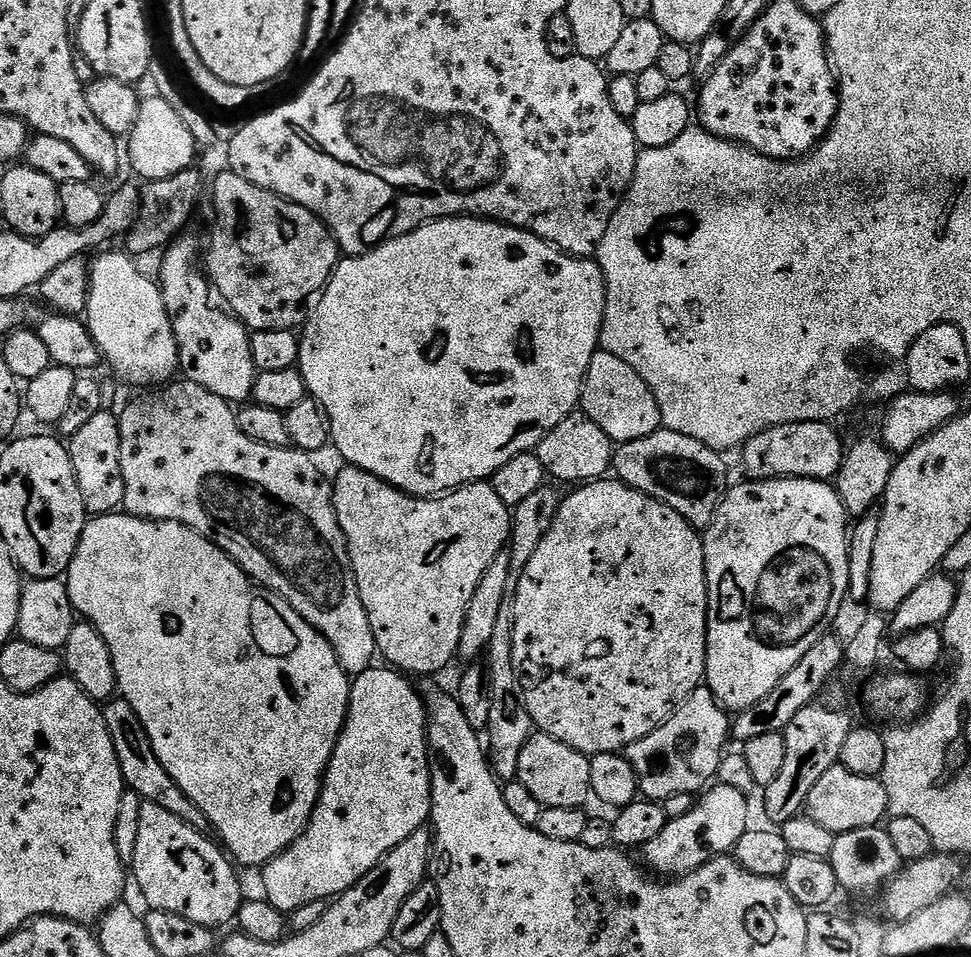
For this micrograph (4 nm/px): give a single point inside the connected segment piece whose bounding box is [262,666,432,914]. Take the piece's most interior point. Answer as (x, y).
(377, 790)

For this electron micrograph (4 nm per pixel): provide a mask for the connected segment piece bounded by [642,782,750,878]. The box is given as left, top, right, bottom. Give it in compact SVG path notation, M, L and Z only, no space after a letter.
M718 782L713 783L693 803L690 814L682 814L682 818L669 820L662 834L654 838L654 842L646 842L642 849L645 860L643 863L657 877L679 878L688 876L716 856L729 855L735 849L738 838L742 838L742 834L750 830L748 803L749 797L744 796L742 790L733 790L731 786L722 786Z

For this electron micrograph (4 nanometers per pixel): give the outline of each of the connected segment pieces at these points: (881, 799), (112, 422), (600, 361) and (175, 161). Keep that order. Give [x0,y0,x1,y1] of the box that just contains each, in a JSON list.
[[806,764,889,834],[67,411,124,516],[580,350,662,445],[126,94,198,181]]

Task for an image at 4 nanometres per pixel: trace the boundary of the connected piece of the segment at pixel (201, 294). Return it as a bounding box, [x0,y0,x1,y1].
[158,234,258,406]

